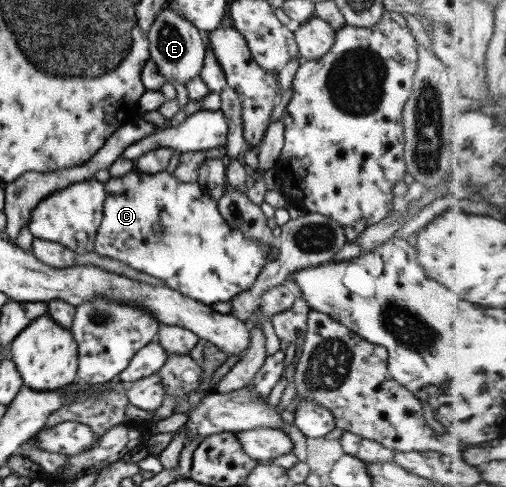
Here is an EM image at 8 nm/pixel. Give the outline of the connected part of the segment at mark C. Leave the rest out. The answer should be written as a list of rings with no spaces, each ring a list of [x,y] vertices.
[[[133,170],[121,176],[110,177],[104,183],[104,190],[106,196],[103,200],[102,218],[94,237],[94,252],[121,261],[131,269],[147,273],[155,279],[161,279],[167,287],[205,305],[230,300],[249,289],[260,269],[278,255],[277,246],[270,249],[252,237],[245,237],[240,231],[231,229],[223,221],[208,189],[197,182],[177,181],[175,176],[165,170],[153,174]]]

